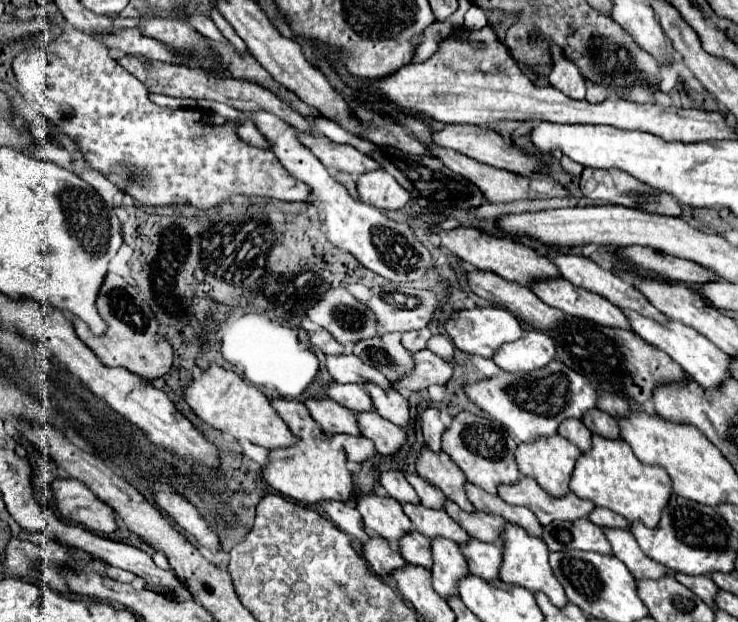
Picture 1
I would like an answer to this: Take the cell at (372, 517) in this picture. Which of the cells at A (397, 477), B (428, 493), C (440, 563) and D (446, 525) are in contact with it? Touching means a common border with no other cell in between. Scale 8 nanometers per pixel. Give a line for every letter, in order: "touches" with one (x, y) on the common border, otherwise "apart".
A: touches (395, 499)
B: apart
C: apart
D: touches (406, 516)

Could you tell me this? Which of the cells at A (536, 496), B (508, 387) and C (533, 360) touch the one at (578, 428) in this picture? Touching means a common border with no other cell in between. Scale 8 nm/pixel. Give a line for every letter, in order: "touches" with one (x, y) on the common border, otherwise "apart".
A: apart
B: touches (567, 418)
C: apart

